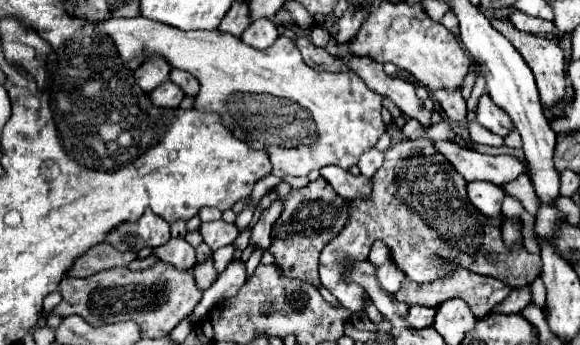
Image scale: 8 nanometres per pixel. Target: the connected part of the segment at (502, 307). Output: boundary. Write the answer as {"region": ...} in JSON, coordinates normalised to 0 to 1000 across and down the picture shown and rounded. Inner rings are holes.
{"region":[[[914,826],[907,832],[897,832],[890,843],[883,843],[872,867],[872,878],[862,878],[852,890],[852,901],[862,901],[862,907],[897,907],[903,890],[910,890],[917,872],[917,843],[914,843]]]}

